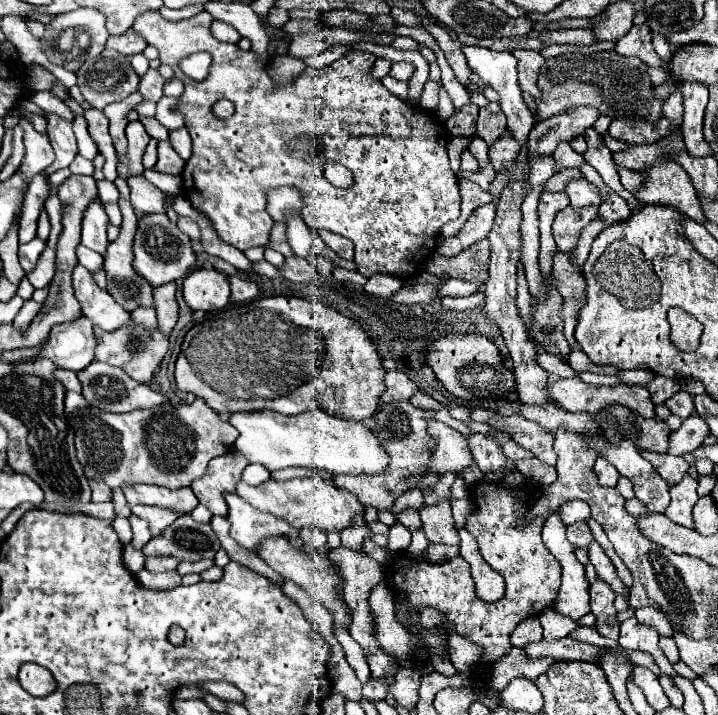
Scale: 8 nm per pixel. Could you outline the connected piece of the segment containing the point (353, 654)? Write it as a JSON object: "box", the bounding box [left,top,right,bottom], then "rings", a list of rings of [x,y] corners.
{"box":[334,627,370,683],"rings":[[[336,627],[334,631],[336,631],[336,639],[340,641],[340,645],[342,645],[344,651],[346,651],[346,659],[348,659],[350,667],[356,671],[358,679],[360,679],[362,683],[366,683],[366,681],[370,679],[370,669],[368,669],[368,663],[366,663],[366,657],[364,657],[362,647],[352,639],[352,635],[350,635],[346,629]]]}

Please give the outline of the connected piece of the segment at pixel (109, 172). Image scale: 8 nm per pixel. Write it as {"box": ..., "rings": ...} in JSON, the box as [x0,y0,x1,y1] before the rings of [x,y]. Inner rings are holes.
{"box":[84,109,118,179],"rings":[[[88,109],[84,113],[86,121],[88,121],[88,131],[90,131],[90,137],[96,141],[98,145],[98,151],[106,157],[106,163],[104,163],[104,175],[108,179],[116,179],[118,173],[116,173],[116,151],[114,151],[114,145],[112,145],[112,137],[108,133],[108,119],[102,111],[98,109]]]}

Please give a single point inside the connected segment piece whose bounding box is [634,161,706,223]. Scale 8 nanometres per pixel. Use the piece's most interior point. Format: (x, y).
(668, 184)

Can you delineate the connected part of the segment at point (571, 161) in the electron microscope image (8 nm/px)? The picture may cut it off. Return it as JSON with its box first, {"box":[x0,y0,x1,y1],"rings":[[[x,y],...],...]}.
{"box":[552,143,584,173],"rings":[[[560,143],[558,149],[552,153],[552,157],[554,157],[554,163],[556,163],[554,173],[558,173],[562,169],[568,169],[568,167],[580,167],[584,163],[584,157],[574,153],[570,143]]]}

